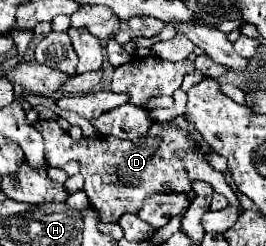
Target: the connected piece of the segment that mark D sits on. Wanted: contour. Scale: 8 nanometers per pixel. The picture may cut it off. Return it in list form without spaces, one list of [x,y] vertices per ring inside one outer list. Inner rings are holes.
[[[43,122],[37,130],[45,138],[45,158],[49,166],[63,166],[69,160],[77,160],[81,164],[81,174],[85,178],[83,190],[87,192],[89,202],[99,210],[101,222],[117,222],[119,216],[127,212],[137,214],[151,192],[189,192],[191,180],[215,180],[215,188],[227,188],[227,194],[233,196],[225,176],[189,152],[193,144],[187,142],[175,124],[155,122],[139,140],[101,136],[97,140],[83,138],[75,142],[63,128],[59,128],[59,124],[51,122]],[[175,150],[185,150],[185,160],[181,160]]]

